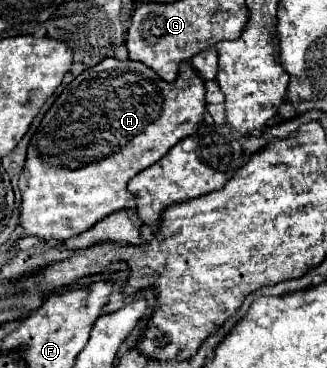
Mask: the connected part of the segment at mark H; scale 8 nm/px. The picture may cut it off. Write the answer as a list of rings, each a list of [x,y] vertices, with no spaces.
[[[104,59],[100,65],[92,67],[92,69],[86,69],[82,75],[78,75],[58,97],[56,101],[52,103],[52,107],[48,109],[48,113],[44,115],[44,119],[40,121],[36,133],[32,135],[30,139],[30,145],[28,145],[28,157],[26,157],[26,163],[24,163],[24,169],[20,173],[20,193],[22,193],[22,205],[20,205],[20,227],[22,227],[22,237],[28,237],[28,235],[34,235],[38,239],[44,239],[44,241],[66,241],[70,237],[76,237],[80,233],[84,233],[86,229],[90,229],[92,225],[96,225],[100,219],[108,217],[110,213],[116,213],[120,209],[126,209],[126,203],[132,197],[132,193],[126,189],[126,183],[136,175],[140,173],[142,169],[154,165],[160,157],[164,157],[180,139],[184,139],[188,133],[194,133],[202,121],[202,115],[206,111],[206,101],[204,101],[204,81],[198,77],[198,73],[192,69],[190,63],[184,63],[180,65],[180,73],[178,73],[178,79],[174,83],[166,83],[162,81],[150,67],[138,63],[138,61],[118,61],[118,59]]]

